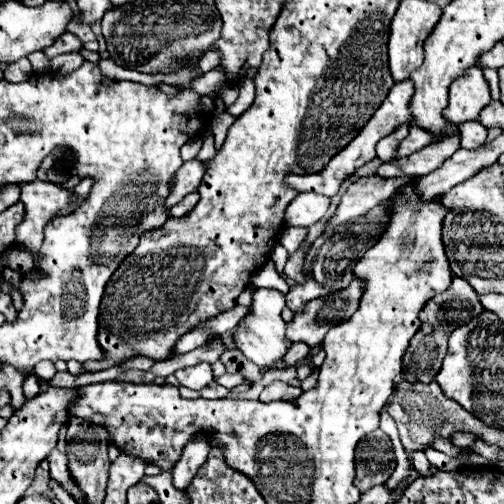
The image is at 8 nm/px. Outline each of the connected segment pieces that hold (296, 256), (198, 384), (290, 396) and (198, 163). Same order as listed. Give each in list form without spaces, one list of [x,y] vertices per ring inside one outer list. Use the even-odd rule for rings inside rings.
[[[300,248],[300,250],[296,250],[294,254],[290,254],[290,256],[288,256],[288,262],[286,262],[286,276],[290,276],[292,280],[296,280],[298,284],[304,284],[304,280],[306,280],[304,272],[302,272],[306,254],[308,254],[308,250]]]
[[[200,363],[190,368],[182,368],[174,373],[180,386],[192,388],[192,390],[202,390],[214,376],[212,376],[211,364]]]
[[[272,382],[266,386],[260,394],[260,402],[272,402],[272,400],[296,400],[302,394],[302,388],[286,386],[284,382]]]
[[[190,160],[190,162],[184,162],[180,172],[176,172],[174,176],[174,184],[172,184],[172,196],[168,196],[168,200],[164,202],[164,206],[170,210],[174,204],[178,204],[186,194],[190,192],[196,192],[200,182],[202,182],[202,176],[204,176],[204,170],[206,170],[206,164],[202,160]]]

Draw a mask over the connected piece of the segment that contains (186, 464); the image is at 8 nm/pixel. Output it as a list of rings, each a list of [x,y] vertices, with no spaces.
[[[196,436],[196,440],[192,440],[192,444],[188,444],[188,448],[184,448],[180,460],[172,468],[172,484],[176,490],[186,492],[186,488],[192,482],[192,478],[196,476],[198,468],[204,464],[208,452],[210,452],[210,446],[204,440],[204,436]]]

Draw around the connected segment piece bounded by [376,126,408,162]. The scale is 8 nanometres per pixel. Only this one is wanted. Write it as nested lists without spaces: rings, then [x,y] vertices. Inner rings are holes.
[[[400,126],[396,132],[388,134],[384,140],[380,140],[380,144],[376,146],[376,152],[378,152],[378,158],[382,162],[392,162],[398,158],[398,144],[406,138],[408,134],[408,126]]]

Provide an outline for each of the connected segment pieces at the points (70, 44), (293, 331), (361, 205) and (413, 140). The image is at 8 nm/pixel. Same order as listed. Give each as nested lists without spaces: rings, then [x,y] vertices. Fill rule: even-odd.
[[[66,32],[64,36],[60,36],[60,40],[56,40],[56,44],[52,44],[52,48],[46,48],[44,54],[48,58],[54,58],[54,56],[60,56],[66,52],[80,52],[80,48],[82,48],[82,40],[70,32]]]
[[[352,280],[350,286],[342,290],[310,300],[304,306],[304,312],[296,312],[294,320],[286,326],[288,338],[292,342],[304,340],[314,348],[324,340],[326,332],[334,324],[348,320],[356,312],[362,292],[364,292],[364,284],[360,280]]]
[[[366,176],[360,178],[358,182],[350,184],[346,194],[342,196],[342,202],[328,224],[328,228],[344,224],[356,216],[364,216],[370,208],[374,208],[380,200],[390,198],[398,188],[404,184],[412,182],[412,176],[402,176],[402,178],[380,178],[380,176]]]
[[[410,126],[410,134],[408,138],[400,144],[400,156],[410,156],[412,152],[418,152],[420,148],[428,146],[434,140],[432,132],[428,132],[426,128],[418,128],[418,126]]]

